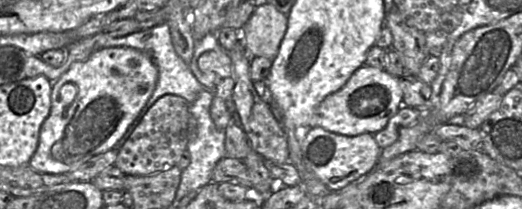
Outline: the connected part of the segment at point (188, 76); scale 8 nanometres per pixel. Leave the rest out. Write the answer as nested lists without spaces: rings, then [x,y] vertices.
[[[163,22],[156,26],[142,29],[130,33],[121,37],[113,37],[105,41],[105,48],[107,47],[130,47],[140,51],[143,51],[151,57],[153,63],[158,69],[158,79],[155,89],[147,101],[146,105],[142,108],[137,118],[133,123],[127,128],[126,132],[122,138],[117,142],[115,149],[119,149],[129,138],[131,133],[134,131],[135,127],[142,120],[143,116],[146,114],[148,109],[162,96],[171,94],[182,97],[190,105],[199,95],[199,93],[204,90],[204,86],[201,85],[198,80],[194,77],[188,64],[186,64],[181,57],[176,53],[172,40],[170,28],[167,22]]]

